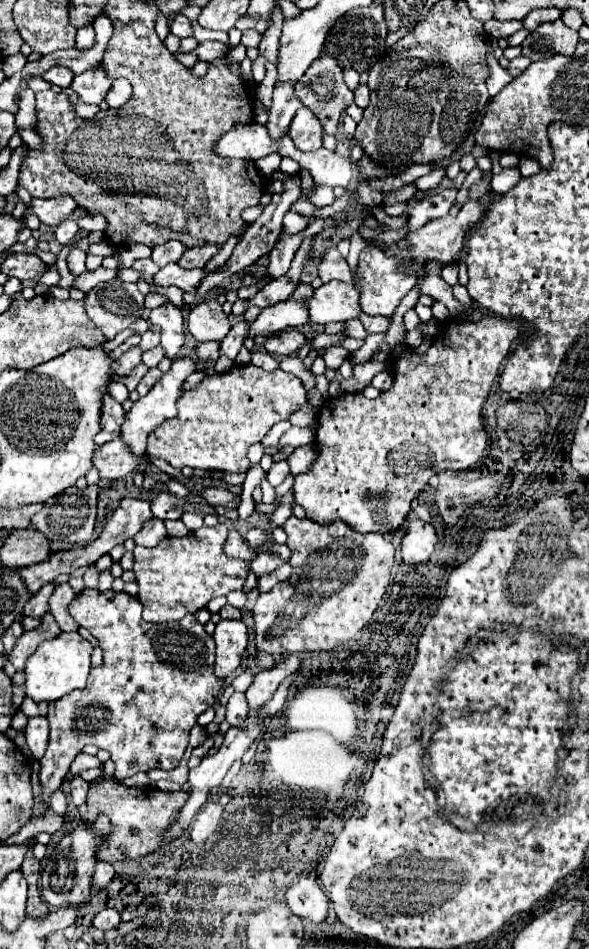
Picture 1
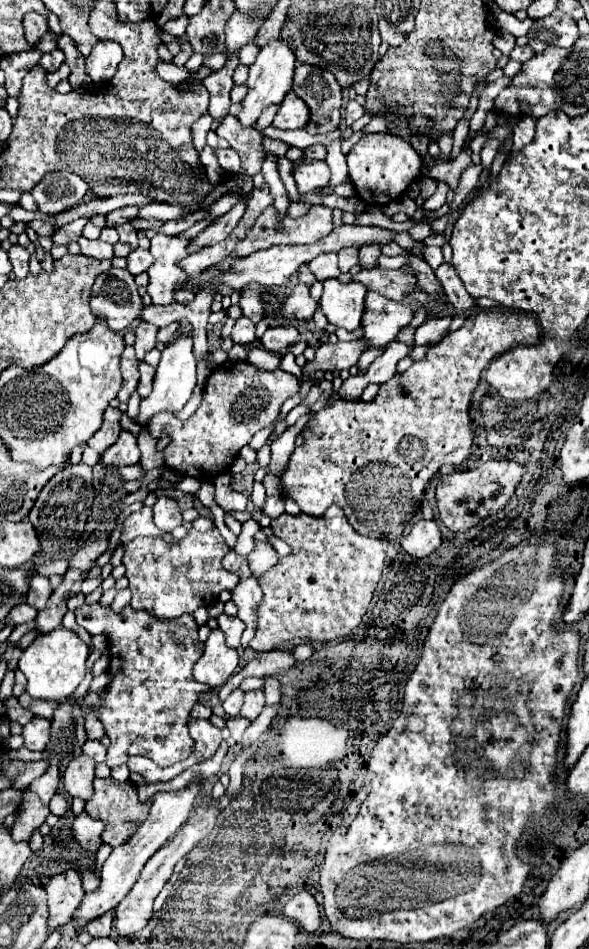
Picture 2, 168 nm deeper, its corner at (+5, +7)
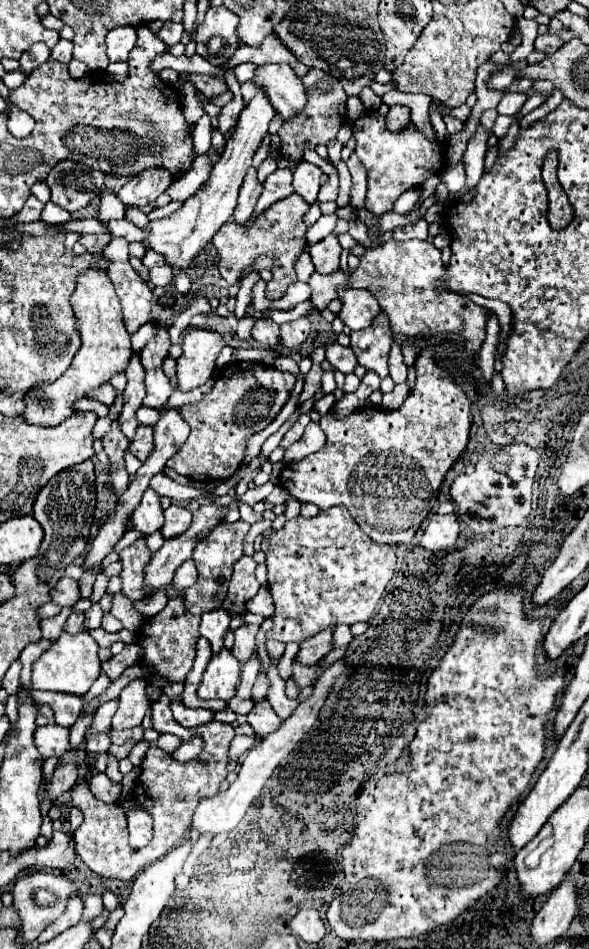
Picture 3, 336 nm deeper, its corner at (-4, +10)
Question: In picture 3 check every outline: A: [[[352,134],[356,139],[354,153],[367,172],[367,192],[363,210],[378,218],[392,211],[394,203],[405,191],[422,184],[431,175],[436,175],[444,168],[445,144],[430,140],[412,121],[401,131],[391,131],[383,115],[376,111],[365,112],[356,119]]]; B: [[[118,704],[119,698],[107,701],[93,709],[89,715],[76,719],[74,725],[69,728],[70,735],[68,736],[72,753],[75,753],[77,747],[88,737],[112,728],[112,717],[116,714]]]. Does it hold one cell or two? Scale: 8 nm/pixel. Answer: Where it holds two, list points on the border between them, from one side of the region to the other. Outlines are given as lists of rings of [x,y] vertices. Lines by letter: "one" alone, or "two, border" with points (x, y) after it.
A: one
B: two, border (97, 708), (84, 733), (83, 737), (85, 739)

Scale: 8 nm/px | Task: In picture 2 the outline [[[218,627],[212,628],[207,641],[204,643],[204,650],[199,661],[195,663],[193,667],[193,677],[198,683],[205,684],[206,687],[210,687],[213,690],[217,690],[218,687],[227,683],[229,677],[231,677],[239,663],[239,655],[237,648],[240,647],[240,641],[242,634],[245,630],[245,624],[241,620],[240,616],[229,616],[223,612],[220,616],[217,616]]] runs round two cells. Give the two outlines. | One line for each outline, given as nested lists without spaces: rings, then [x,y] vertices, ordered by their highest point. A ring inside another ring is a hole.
[[[223,612],[216,619],[218,628],[225,633],[227,645],[234,649],[240,647],[242,634],[246,627],[240,616],[229,616]]]
[[[212,628],[210,632],[201,658],[193,667],[193,677],[198,683],[217,690],[234,674],[240,658],[237,650],[227,645],[221,628]]]

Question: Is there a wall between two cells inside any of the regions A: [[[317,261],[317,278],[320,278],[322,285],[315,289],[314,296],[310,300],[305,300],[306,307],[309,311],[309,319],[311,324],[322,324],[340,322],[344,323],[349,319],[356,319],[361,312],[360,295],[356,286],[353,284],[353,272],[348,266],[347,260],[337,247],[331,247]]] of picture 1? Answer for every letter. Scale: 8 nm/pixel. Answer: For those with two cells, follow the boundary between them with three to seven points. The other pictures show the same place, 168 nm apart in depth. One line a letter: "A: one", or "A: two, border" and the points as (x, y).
A: two, border (352, 283), (333, 279), (322, 284)

